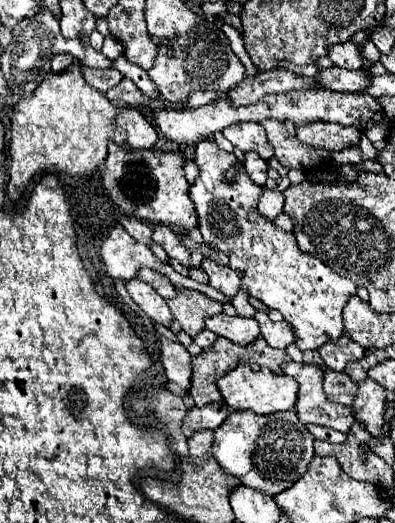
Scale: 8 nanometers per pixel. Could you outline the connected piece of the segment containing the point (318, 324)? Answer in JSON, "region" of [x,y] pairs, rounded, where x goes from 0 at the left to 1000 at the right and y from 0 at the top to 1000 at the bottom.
{"region":[[[514,268],[514,272],[499,275],[494,310],[504,317],[504,337],[499,337],[494,352],[484,352],[478,375],[484,375],[484,382],[494,390],[504,444],[514,447],[514,463],[524,470],[539,470],[539,474],[570,482],[580,489],[580,509],[585,512],[615,516],[615,524],[620,524],[615,535],[620,539],[610,539],[610,543],[635,566],[656,570],[681,593],[711,597],[722,616],[737,620],[742,639],[747,639],[747,662],[762,665],[762,673],[803,669],[823,654],[853,650],[868,639],[863,593],[868,593],[873,577],[884,574],[884,566],[899,562],[904,547],[884,532],[868,532],[868,528],[848,524],[808,493],[777,489],[772,482],[762,482],[757,470],[752,470],[752,459],[747,459],[747,451],[737,444],[722,444],[691,421],[666,421],[666,413],[656,413],[651,386],[656,386],[661,371],[666,371],[666,359],[651,356],[646,348],[635,348],[620,325],[605,329],[605,340],[590,352],[559,344],[559,337],[595,314],[595,298],[590,294],[549,283],[549,275],[539,268]]]}

